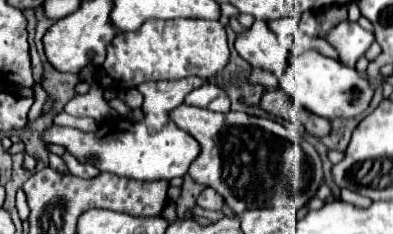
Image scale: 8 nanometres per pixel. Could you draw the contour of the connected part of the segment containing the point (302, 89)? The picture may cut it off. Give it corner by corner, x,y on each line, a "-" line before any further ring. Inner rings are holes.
304,51
302,55
292,57
286,73
280,77
280,87
296,103
326,119
354,117
364,113
374,93
366,75
358,73
354,67
342,65
340,61
328,59
318,51

